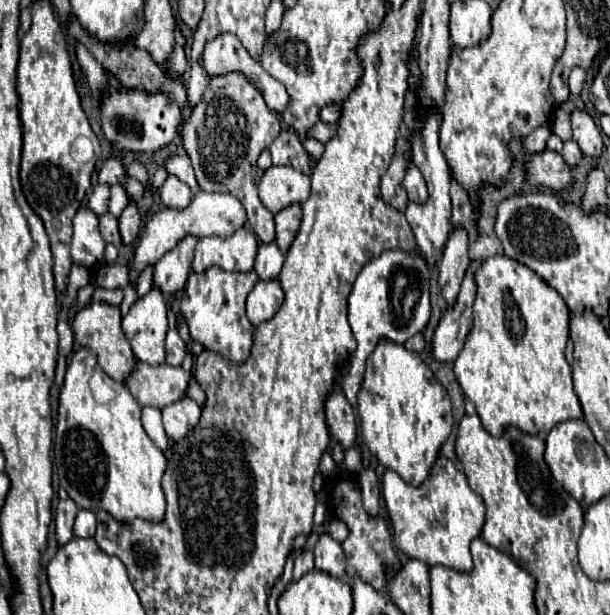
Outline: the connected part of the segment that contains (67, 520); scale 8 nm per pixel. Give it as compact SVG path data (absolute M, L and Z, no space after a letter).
M72 499L58 501L56 511L54 511L54 523L56 523L56 539L60 545L72 539L72 525L74 525L76 513L78 513L78 507L76 503L72 503Z

